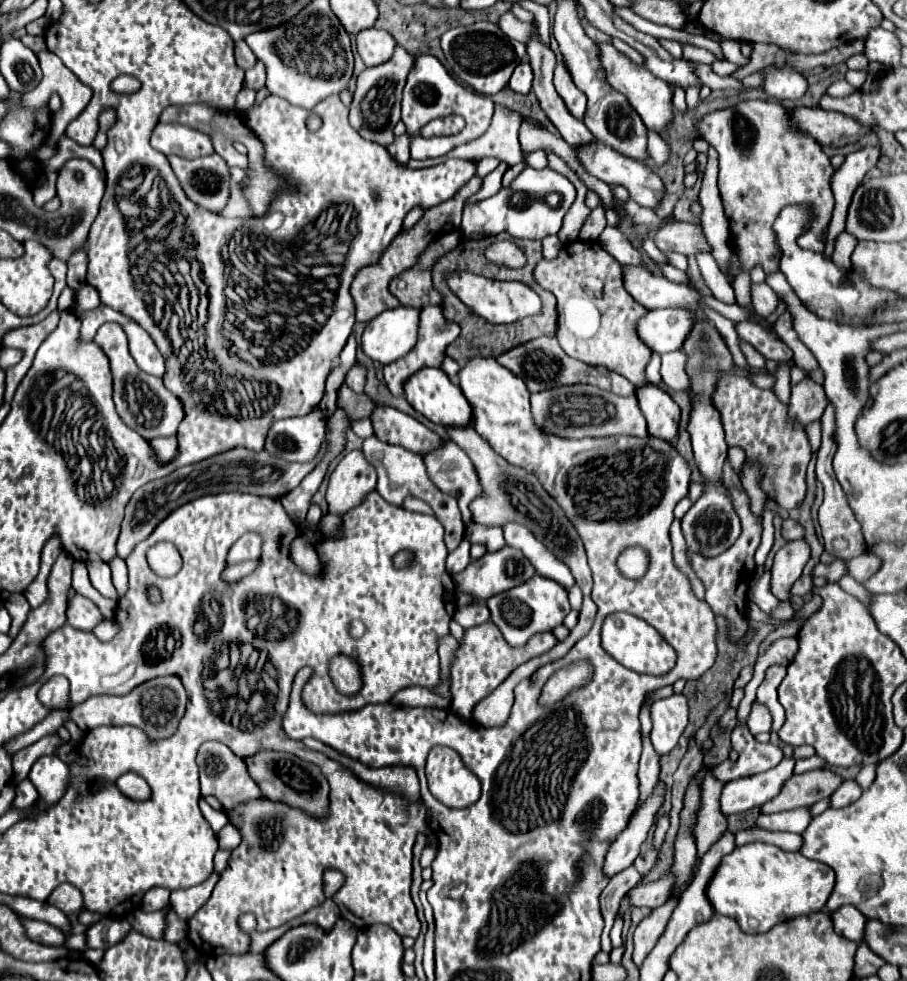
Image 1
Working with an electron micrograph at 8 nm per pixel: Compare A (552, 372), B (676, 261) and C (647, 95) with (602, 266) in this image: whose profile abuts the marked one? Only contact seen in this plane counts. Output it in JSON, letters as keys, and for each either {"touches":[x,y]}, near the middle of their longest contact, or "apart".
{"A":{"touches":[592,364]},"B":"apart","C":"apart"}

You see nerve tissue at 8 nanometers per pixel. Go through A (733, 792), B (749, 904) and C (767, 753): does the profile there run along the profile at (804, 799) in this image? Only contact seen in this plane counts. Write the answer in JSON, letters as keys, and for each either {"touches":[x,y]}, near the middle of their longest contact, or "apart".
{"A":{"touches":[779,791]},"B":"apart","C":"apart"}

